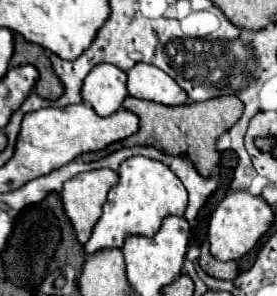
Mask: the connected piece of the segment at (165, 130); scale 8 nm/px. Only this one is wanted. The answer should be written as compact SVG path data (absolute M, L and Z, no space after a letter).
M126 96L122 102L124 110L130 110L138 116L140 124L138 124L138 132L118 140L98 152L86 152L80 158L84 162L92 162L98 158L104 158L106 154L122 148L122 146L154 146L166 154L188 154L188 158L196 164L198 172L202 176L210 176L212 170L216 168L218 160L220 160L220 152L216 150L216 138L224 132L230 130L230 126L242 116L242 100L238 96L218 96L212 100L202 100L202 102L190 102L190 104L180 104L180 106L164 106L158 102L150 102L150 100L140 100L140 98L132 98Z

